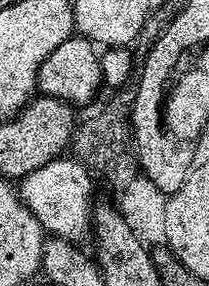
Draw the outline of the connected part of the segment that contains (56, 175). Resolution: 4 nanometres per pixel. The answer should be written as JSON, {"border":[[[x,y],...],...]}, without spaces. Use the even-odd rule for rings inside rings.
{"border":[[[63,156],[54,158],[44,164],[43,168],[38,168],[22,178],[18,191],[22,202],[40,220],[42,228],[49,235],[78,244],[83,241],[81,238],[85,234],[87,237],[92,230],[94,179],[95,175],[85,163],[73,156]]]}

